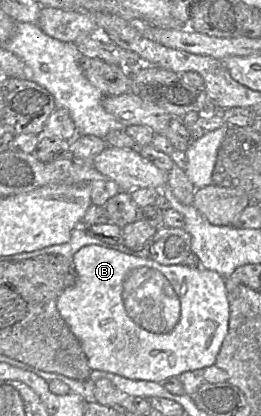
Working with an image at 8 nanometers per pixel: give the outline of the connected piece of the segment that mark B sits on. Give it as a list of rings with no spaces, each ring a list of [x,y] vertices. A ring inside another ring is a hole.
[[[88,245],[73,257],[77,280],[59,296],[57,308],[80,341],[92,370],[131,380],[161,383],[187,371],[215,365],[229,326],[229,302],[225,278],[215,271],[184,264],[161,265],[143,255]]]

